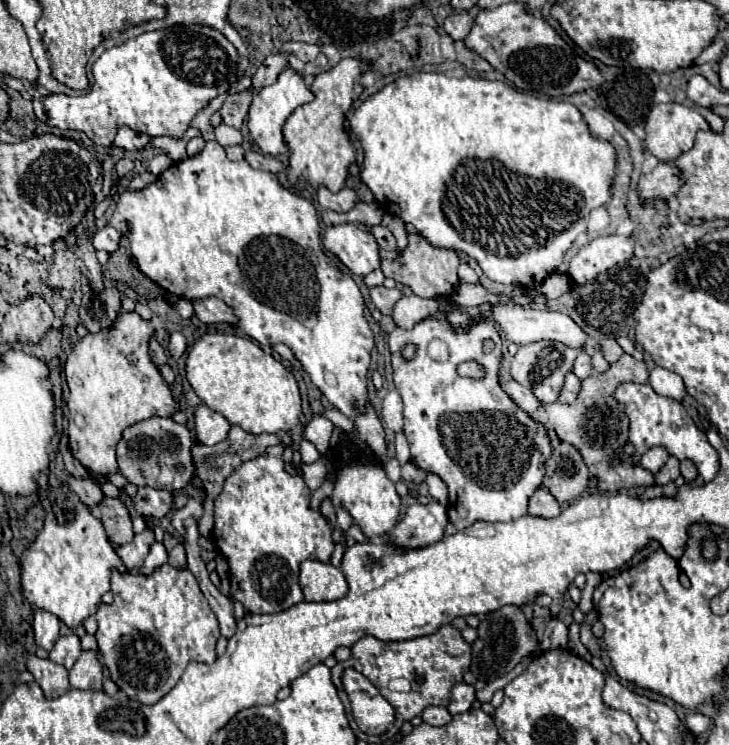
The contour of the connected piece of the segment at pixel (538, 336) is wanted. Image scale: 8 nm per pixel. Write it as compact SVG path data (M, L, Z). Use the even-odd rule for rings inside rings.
M505 304L505 306L495 306L493 316L495 316L497 324L503 328L507 340L511 340L515 344L529 344L529 342L537 342L537 340L557 340L569 348L583 350L589 340L589 336L581 330L581 326L577 326L567 314L561 314L555 310L543 312L543 310L523 308L517 304Z

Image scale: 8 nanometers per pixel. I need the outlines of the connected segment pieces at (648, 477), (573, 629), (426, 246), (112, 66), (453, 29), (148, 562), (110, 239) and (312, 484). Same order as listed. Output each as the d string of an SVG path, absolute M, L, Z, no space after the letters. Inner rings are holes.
M623 354L617 362L611 364L607 372L593 372L585 380L581 380L581 392L577 400L569 406L563 406L561 402L545 404L545 412L549 418L549 424L557 432L557 436L563 442L569 442L571 446L577 446L581 452L591 476L597 478L597 488L601 492L619 492L623 488L631 486L651 486L655 484L655 478L649 470L645 470L641 464L625 468L625 462L633 456L633 444L627 438L629 432L629 418L625 418L625 406L613 398L613 390L621 382L649 382L649 370L643 360L635 360L629 354Z
M573 622L573 624L569 626L569 650L573 650L577 656L585 658L587 662L591 660L589 650L587 650L587 648L581 644L581 640L579 640L579 624L577 624L577 622Z
M407 234L407 240L409 240L409 246L403 250L399 260L381 260L381 270L385 278L393 278L395 282L409 286L411 292L421 298L453 296L459 288L459 278L457 278L459 254L455 250L437 248L429 244L421 234Z
M169 26L165 30L145 32L127 40L119 48L105 50L93 64L93 88L81 96L51 94L43 100L43 106L49 114L49 126L71 128L87 134L89 140L97 146L111 146L119 126L129 126L137 134L147 136L171 136L181 138L189 128L195 114L205 108L219 94L229 92L231 84L237 82L237 50L235 46L211 26Z
M471 8L471 10L465 10L465 12L457 12L457 14L451 14L445 18L443 22L443 28L445 32L453 38L453 40L463 40L469 30L471 30L471 24L473 24L473 18L475 14L479 12L479 8Z
M155 542L155 544L151 546L149 556L145 558L143 566L139 568L139 572L141 572L141 574L151 574L157 566L163 566L165 562L167 562L167 550L165 550L163 544Z
M107 224L93 236L93 248L95 250L105 250L105 252L111 254L119 248L119 238L121 238L121 234L111 224Z
M323 460L313 462L313 464L303 464L303 462L301 462L301 464L299 464L299 470L301 470L301 476L303 476L305 484L309 486L309 490L317 490L317 488L323 484L325 474L327 474Z

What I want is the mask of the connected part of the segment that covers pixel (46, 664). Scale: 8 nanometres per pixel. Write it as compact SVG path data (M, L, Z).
M35 654L27 658L27 670L35 676L35 682L43 688L47 698L59 698L65 694L69 686L69 672L65 666L55 664L51 660L43 660Z

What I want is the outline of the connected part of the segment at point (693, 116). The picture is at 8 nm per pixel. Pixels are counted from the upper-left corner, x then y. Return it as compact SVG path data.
M671 102L671 104L657 104L651 108L649 116L647 116L647 122L645 122L645 148L649 152L653 152L659 160L663 162L673 162L677 160L683 152L691 150L693 146L693 140L695 140L695 134L699 130L709 130L709 124L707 120L695 112L693 108L685 106L685 104L677 104L677 102Z

